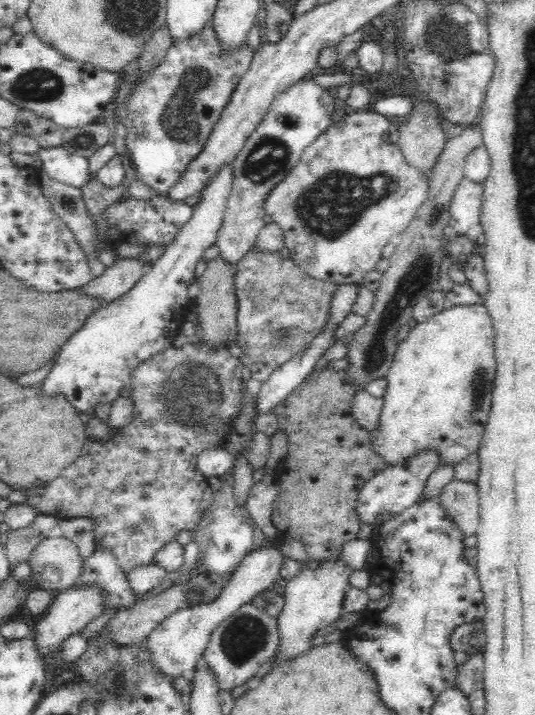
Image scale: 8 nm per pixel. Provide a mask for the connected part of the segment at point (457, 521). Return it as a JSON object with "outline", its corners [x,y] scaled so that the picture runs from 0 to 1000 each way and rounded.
{"outline":[[[850,669],[832,677],[819,699],[826,713],[867,751],[886,748],[895,736],[895,694],[884,674],[864,674]]]}

